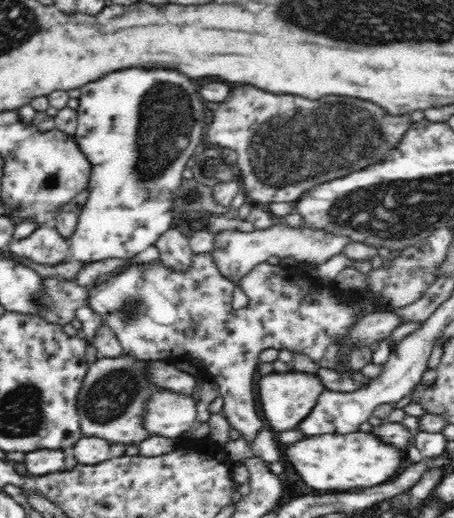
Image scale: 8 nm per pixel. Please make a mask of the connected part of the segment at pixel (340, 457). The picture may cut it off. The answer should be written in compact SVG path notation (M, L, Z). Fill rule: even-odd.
M328 432L306 436L296 443L286 445L284 462L294 463L294 470L308 487L331 492L359 491L392 481L405 465L406 453L392 447L372 432Z

